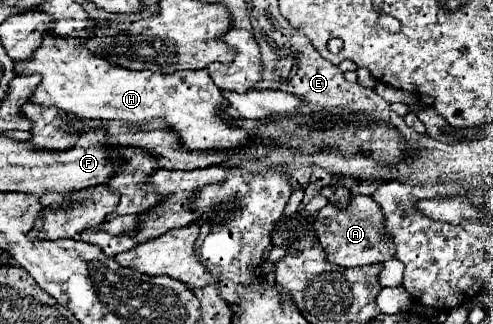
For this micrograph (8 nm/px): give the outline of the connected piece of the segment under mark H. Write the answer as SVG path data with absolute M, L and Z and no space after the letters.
M44 36L40 50L36 50L34 58L28 62L16 62L16 74L40 74L42 82L32 94L32 102L40 106L56 106L68 114L78 118L94 118L94 120L122 120L128 124L140 124L152 118L164 118L170 128L182 138L184 146L190 150L236 150L244 146L244 130L236 130L236 126L228 126L230 118L220 114L220 106L224 106L224 98L220 88L212 82L206 70L182 70L174 74L160 72L132 72L120 66L112 66L108 60L92 54L82 42L74 38L60 36Z

